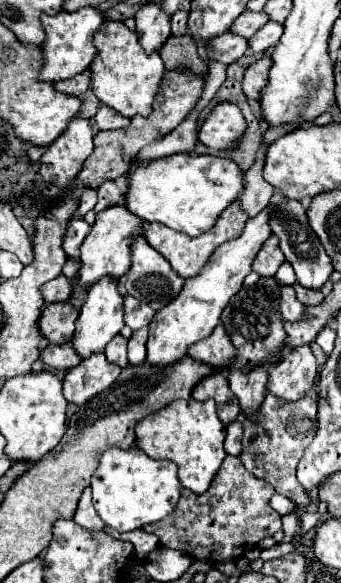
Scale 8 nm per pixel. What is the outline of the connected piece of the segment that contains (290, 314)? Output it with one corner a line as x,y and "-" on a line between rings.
281,285
281,315
285,321
295,321
305,317
305,305
297,301
295,289

